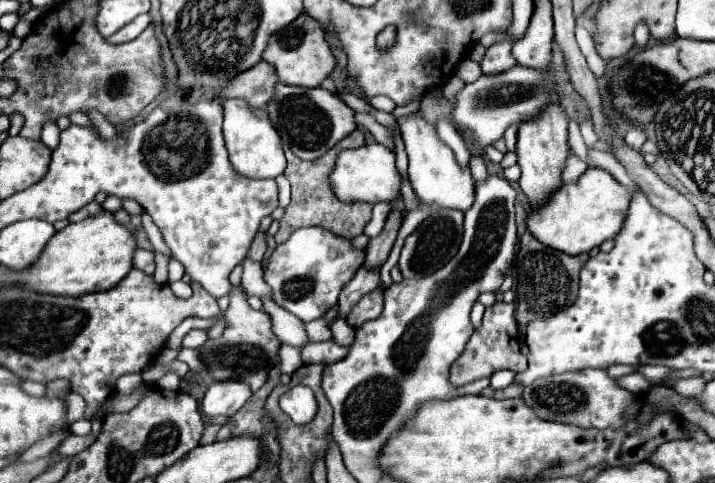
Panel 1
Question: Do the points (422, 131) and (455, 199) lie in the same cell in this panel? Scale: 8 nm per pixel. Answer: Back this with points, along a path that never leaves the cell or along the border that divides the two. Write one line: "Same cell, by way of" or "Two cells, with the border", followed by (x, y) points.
Same cell, by way of (440, 164)

